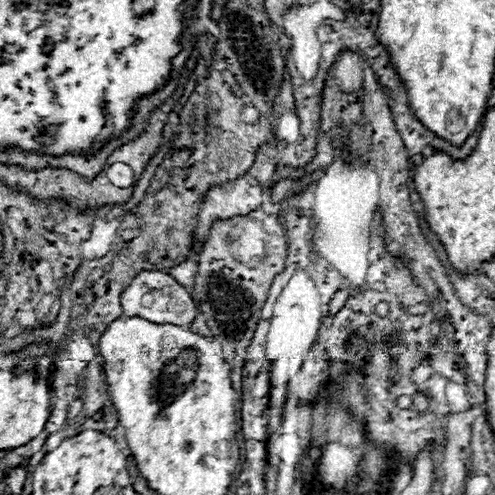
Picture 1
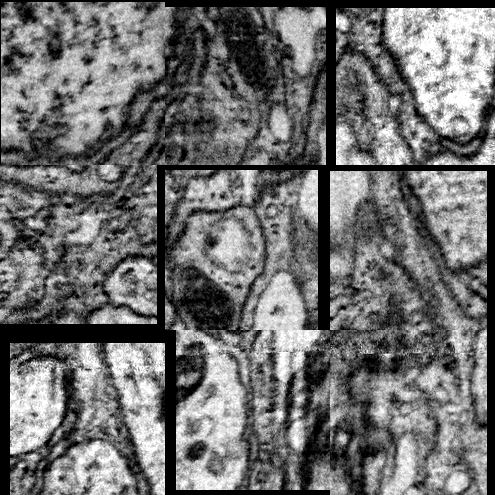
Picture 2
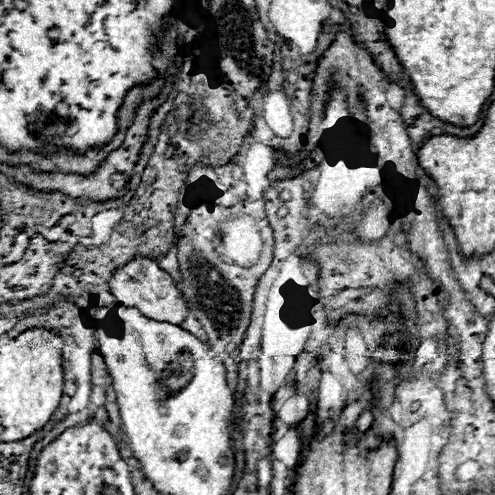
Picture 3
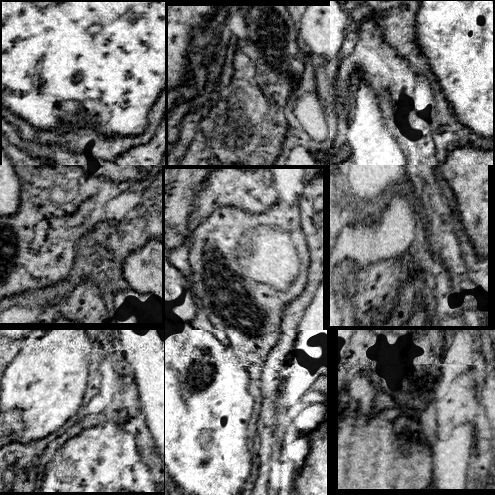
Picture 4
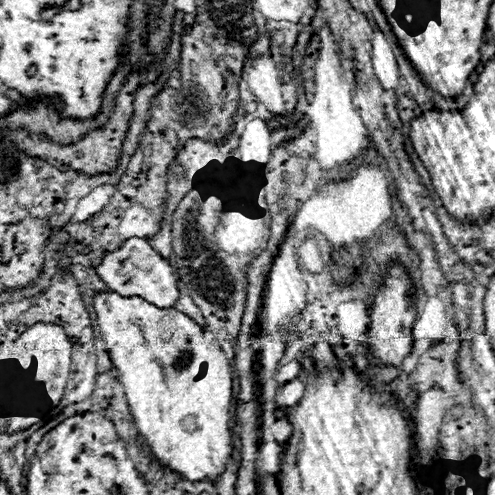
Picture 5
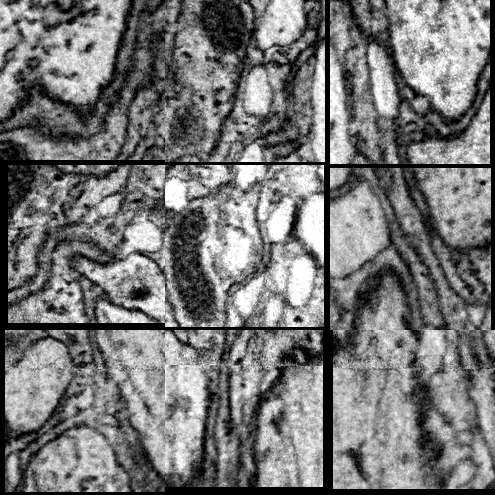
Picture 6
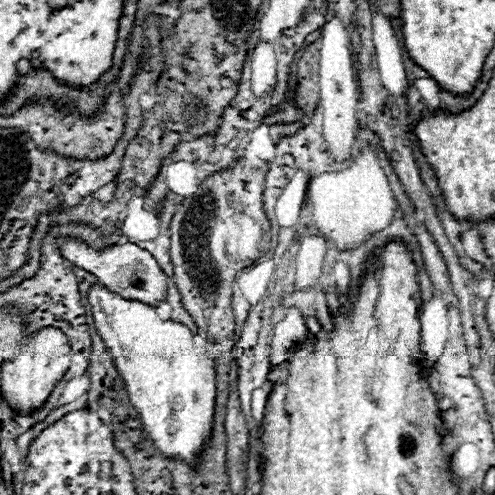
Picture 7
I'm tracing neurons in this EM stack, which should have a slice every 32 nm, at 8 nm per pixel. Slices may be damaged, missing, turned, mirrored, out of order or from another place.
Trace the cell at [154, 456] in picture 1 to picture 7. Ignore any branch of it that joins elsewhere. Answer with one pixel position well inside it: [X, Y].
[172, 383]

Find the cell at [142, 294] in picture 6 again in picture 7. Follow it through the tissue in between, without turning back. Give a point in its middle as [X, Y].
[132, 273]

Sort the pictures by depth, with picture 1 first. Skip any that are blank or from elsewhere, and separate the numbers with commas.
1, 2, 3, 4, 5, 6, 7

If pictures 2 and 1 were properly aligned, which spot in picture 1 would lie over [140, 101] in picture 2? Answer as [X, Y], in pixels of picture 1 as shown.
[136, 100]

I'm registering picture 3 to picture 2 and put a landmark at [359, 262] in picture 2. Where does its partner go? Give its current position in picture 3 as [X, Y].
[367, 255]

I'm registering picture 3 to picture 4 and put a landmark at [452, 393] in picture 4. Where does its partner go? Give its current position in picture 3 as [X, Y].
[418, 382]

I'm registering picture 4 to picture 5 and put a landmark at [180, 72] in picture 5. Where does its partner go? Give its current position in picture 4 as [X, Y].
[225, 94]

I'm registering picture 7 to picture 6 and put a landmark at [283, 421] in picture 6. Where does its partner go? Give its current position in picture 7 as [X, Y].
[296, 411]

